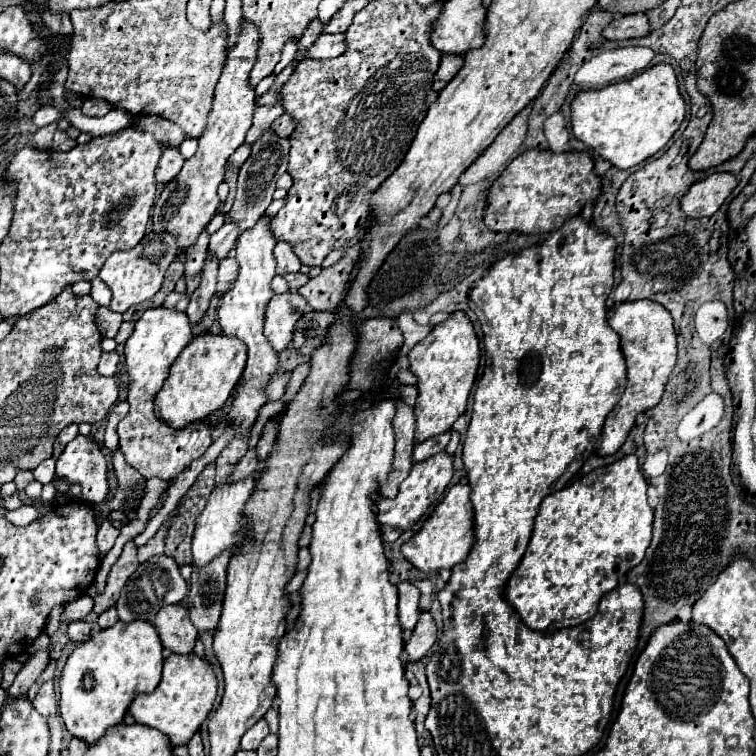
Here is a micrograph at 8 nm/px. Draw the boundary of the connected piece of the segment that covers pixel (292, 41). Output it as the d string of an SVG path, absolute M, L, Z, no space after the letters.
M289 38L285 44L283 44L283 50L281 50L281 60L277 62L277 66L275 66L275 74L279 74L293 58L295 58L295 52L297 52L297 48L299 48L299 40L297 38Z

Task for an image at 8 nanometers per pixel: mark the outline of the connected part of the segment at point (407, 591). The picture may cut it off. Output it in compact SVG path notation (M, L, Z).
M399 582L399 624L405 634L413 632L419 618L419 588L409 582Z

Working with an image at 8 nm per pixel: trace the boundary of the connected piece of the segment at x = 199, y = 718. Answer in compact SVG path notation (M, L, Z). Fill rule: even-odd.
M171 654L163 666L163 678L151 694L137 694L129 706L135 722L155 728L169 736L171 746L183 746L199 730L203 720L213 708L217 696L217 680L213 670L203 658L195 654Z

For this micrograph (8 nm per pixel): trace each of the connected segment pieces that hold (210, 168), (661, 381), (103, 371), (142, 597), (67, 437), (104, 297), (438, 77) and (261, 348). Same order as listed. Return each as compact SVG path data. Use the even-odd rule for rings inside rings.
M241 22L237 44L227 52L227 60L215 88L211 116L207 120L205 132L199 138L199 148L189 160L185 160L181 172L175 176L175 184L167 184L161 188L161 194L155 202L151 230L155 232L169 230L177 234L179 252L185 252L213 218L219 204L217 186L225 180L225 162L245 142L245 136L253 124L255 88L251 88L249 72L255 66L257 52L259 52L259 28L255 28L255 24Z
M635 300L619 304L609 316L609 326L621 338L621 350L627 362L627 388L617 404L617 408L607 416L601 432L599 454L613 454L625 442L631 426L639 412L645 412L659 404L667 378L673 372L677 360L677 336L673 330L673 320L667 308L653 300Z
M103 352L101 354L101 360L99 360L99 366L97 366L97 372L101 376L113 376L115 370L117 370L117 364L119 364L119 354L117 352Z
M165 554L153 556L147 562L139 564L139 568L131 574L127 584L121 590L121 598L117 600L117 612L119 620L133 622L133 620L147 620L151 622L155 618L155 612L163 608L165 604L179 604L187 596L187 582L179 574L179 566L175 560L167 558Z
M71 424L71 426L67 426L67 428L63 428L63 432L59 432L59 436L55 438L55 448L53 448L53 458L57 458L61 452L63 452L63 448L75 438L79 434L79 428L77 428L77 424Z
M99 276L93 278L91 284L93 284L91 298L97 300L97 304L101 304L101 306L109 306L109 302L111 302L111 290L109 290L109 286Z
M443 54L441 66L439 66L439 70L437 70L437 74L435 74L435 80L433 80L435 92L441 92L441 90L447 86L447 82L451 82L453 76L461 70L461 66L463 66L463 56Z
M261 216L257 220L257 224L249 230L243 230L241 236L237 238L235 244L235 260L239 264L239 274L235 278L235 284L229 292L219 296L219 324L223 334L227 336L235 336L239 340L243 340L249 348L249 360L243 372L243 382L235 394L231 412L227 414L229 422L235 424L241 434L237 438L233 438L229 442L229 446L219 454L217 458L217 484L225 484L229 472L233 470L233 464L239 462L239 458L247 452L247 438L249 438L249 430L257 418L259 408L267 402L263 396L263 388L267 386L271 374L277 372L277 354L271 348L271 344L267 342L265 334L263 334L263 310L265 304L271 300L273 292L269 288L271 278L275 276L275 258L273 258L273 248L275 248L275 238L271 236L271 218L269 216Z

